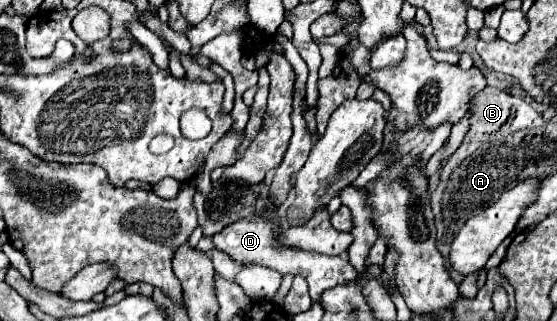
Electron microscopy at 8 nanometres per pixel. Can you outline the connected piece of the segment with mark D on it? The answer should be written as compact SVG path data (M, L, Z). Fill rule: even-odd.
M240 220L234 224L228 224L222 232L214 236L214 246L218 250L228 252L234 260L250 264L262 264L278 270L280 274L300 274L306 278L310 296L314 302L320 300L320 292L334 288L338 284L346 284L356 280L356 268L348 262L348 256L326 256L326 254L312 254L312 252L300 252L300 250L290 250L284 248L276 242L276 228L278 224L268 224L268 220Z

